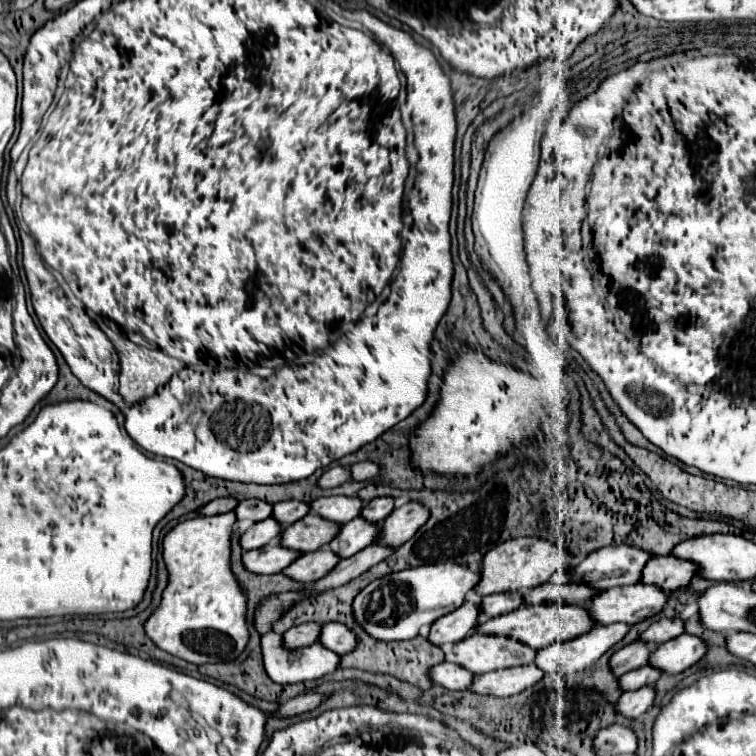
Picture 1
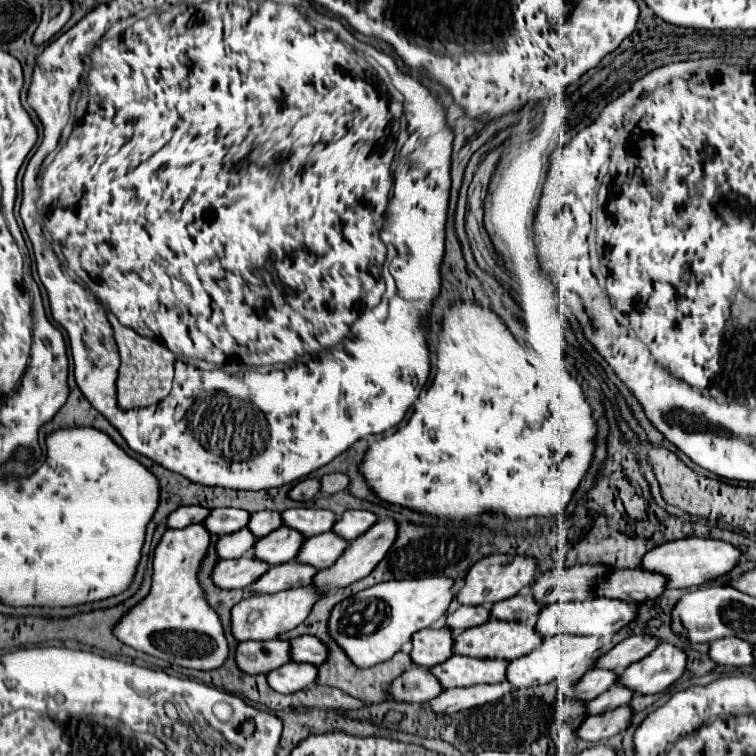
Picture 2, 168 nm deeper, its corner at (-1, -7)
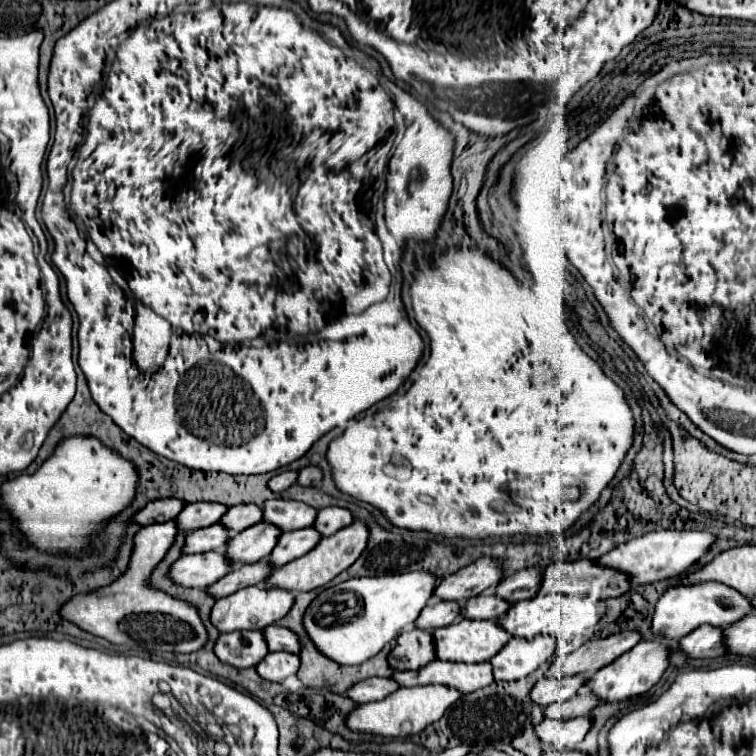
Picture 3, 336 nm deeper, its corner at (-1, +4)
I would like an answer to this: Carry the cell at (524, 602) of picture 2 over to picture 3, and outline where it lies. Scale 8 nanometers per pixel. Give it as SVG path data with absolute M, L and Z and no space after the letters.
M490 592L474 596L462 606L464 606L464 612L460 612L460 618L468 618L468 620L496 620L500 614L504 614L510 608L506 600Z

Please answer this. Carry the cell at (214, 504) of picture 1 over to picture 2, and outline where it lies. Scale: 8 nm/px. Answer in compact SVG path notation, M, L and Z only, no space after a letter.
M180 507L178 511L170 513L170 517L168 517L168 527L184 529L184 527L188 527L188 525L202 523L208 515L210 515L210 509L206 509L206 507Z

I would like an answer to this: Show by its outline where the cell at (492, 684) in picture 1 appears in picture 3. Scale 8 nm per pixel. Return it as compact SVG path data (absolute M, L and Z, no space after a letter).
M440 684L436 686L416 686L416 688L398 688L392 696L386 696L378 702L360 704L356 710L352 710L344 724L358 734L376 734L384 738L406 738L420 734L428 724L440 720L440 716L446 712L450 704L454 704L462 694L454 692L452 688L444 688Z

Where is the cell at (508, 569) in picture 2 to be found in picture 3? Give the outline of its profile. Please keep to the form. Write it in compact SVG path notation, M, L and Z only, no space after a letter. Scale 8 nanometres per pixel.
M480 558L474 564L446 576L434 588L434 596L438 596L440 600L466 602L468 598L496 586L500 582L500 576L500 564L494 558Z

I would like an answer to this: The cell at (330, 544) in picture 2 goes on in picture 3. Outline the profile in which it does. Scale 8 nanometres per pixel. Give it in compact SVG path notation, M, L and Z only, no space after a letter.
M312 526L304 528L304 530L282 532L280 540L276 542L276 548L270 552L270 556L266 560L268 560L268 564L284 566L290 560L294 560L296 556L304 556L306 552L310 552L310 548L314 548L318 540L320 540L320 534Z

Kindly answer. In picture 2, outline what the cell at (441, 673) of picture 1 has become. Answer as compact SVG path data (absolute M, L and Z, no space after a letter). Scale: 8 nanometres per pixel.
M412 667L406 673L402 673L392 685L390 693L394 701L412 701L412 703L426 703L430 699L436 699L444 687L432 679L432 673L426 667Z

